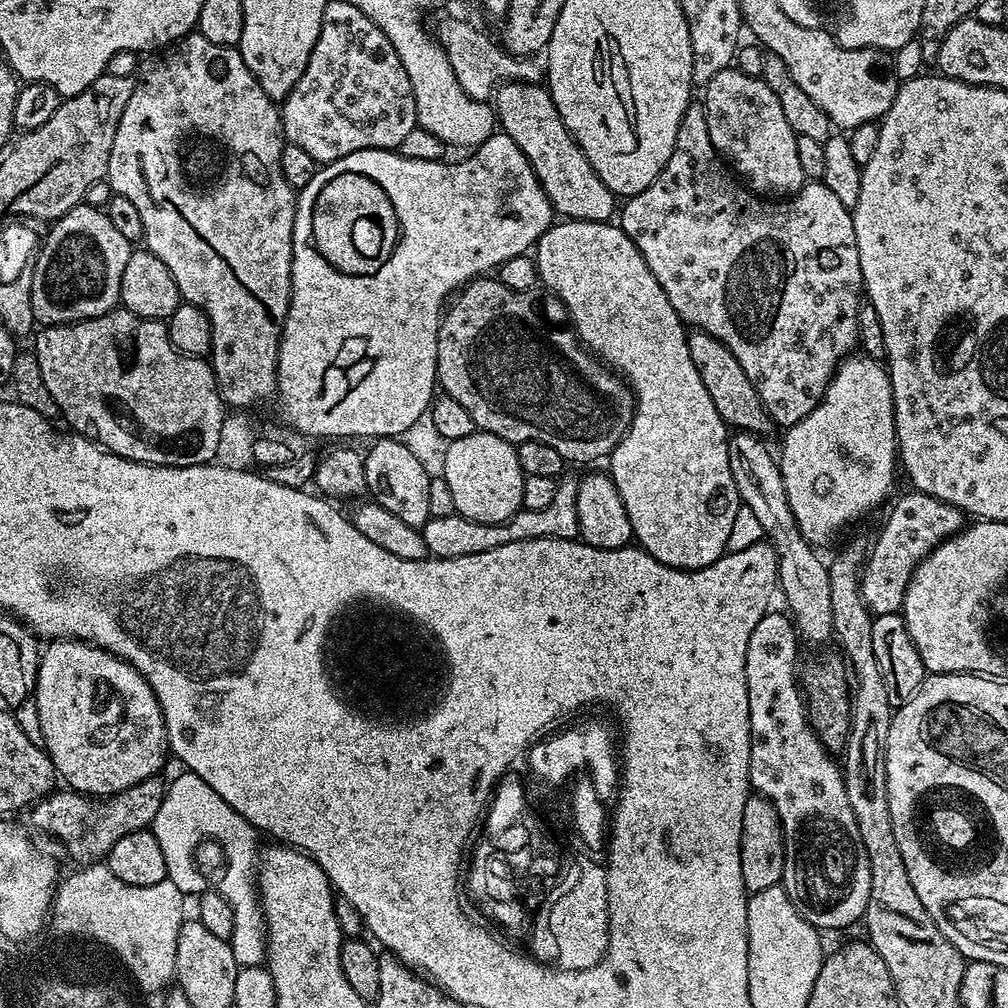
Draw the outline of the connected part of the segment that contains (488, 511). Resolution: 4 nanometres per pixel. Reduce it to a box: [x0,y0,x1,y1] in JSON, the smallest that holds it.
[442,431,524,524]

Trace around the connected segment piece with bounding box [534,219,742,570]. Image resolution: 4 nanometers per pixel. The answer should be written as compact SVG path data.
M565 219L563 222L553 223L552 227L547 228L539 240L536 241L534 259L539 283L541 285L545 284L550 291L556 292L557 298L568 307L568 316L572 319L573 324L571 324L571 327L574 329L581 345L585 349L598 354L601 361L607 362L613 369L623 373L631 391L634 393L632 423L628 433L616 443L616 448L610 454L610 461L612 460L610 475L618 494L622 498L622 506L626 506L626 514L630 518L635 543L643 548L645 552L650 553L655 560L671 568L695 570L710 566L716 559L728 552L728 539L730 538L730 530L734 526L734 514L738 514L738 510L742 505L738 490L734 486L734 474L730 474L729 425L724 423L724 420L718 414L718 410L714 408L714 401L710 398L710 394L706 392L706 386L702 386L702 378L690 358L688 332L679 314L674 310L674 306L670 306L670 298L666 298L662 286L658 286L658 278L654 278L654 274L650 274L650 266L646 266L638 246L634 246L631 238L612 222Z

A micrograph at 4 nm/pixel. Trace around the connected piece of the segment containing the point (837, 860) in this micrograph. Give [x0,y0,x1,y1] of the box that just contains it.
[746,612,870,930]

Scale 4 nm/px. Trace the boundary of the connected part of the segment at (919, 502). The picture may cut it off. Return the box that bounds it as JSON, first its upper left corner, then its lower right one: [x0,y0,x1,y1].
[860,490,966,617]

